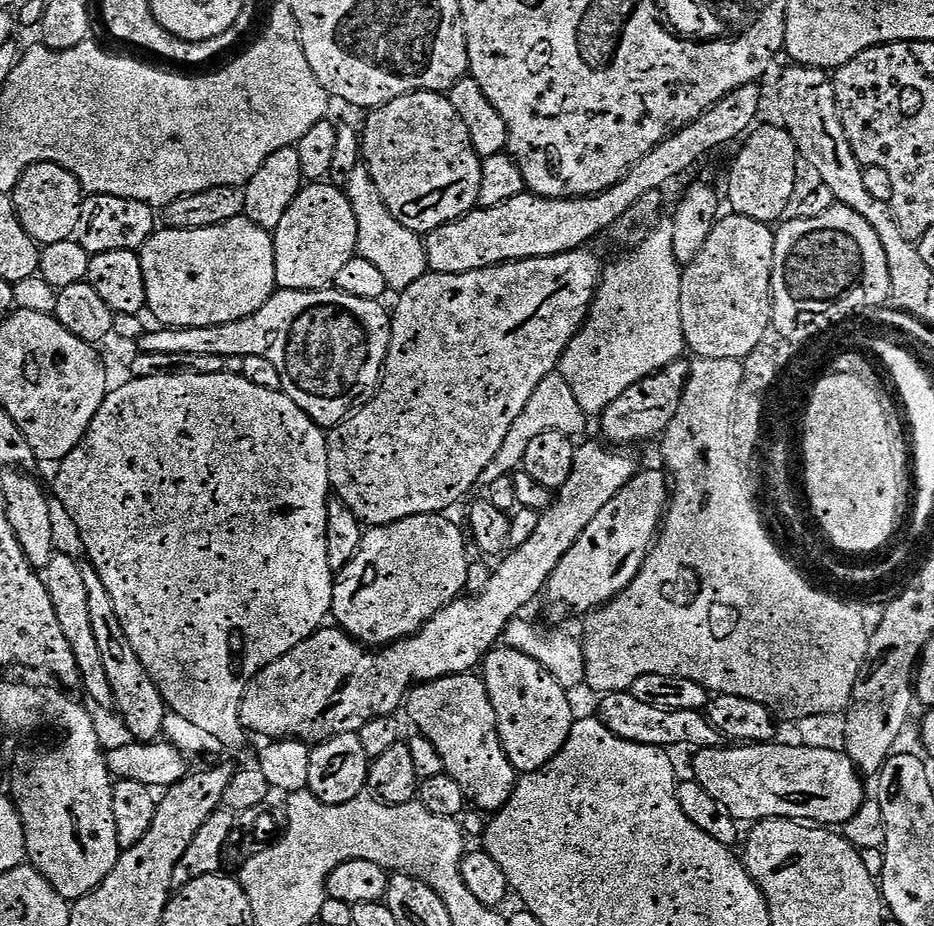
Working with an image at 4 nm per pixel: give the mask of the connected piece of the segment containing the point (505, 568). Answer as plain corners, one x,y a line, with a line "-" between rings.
603,443
584,444
575,449
573,469
565,484
559,488
552,505
540,513
538,526
534,534
520,548
513,548
495,565
489,581
482,591
469,595
469,600
457,598
445,608
438,610
416,635
397,640
387,646
380,646
375,651
369,650
359,640
352,639
339,626
321,627
320,631
306,638
294,650
266,666
248,683
244,697
240,700
240,722
249,733
257,732
264,738
291,738
305,742
321,742
344,732
359,733
360,727
376,716
392,716
401,711
414,685
419,686
429,680
441,680
444,676
464,676
472,667
479,665
484,657
497,647
504,628
513,617
519,617
523,608
545,591
550,574
558,562
578,542
582,530
598,518
598,510
606,506
625,488
633,476
637,475
636,460
627,456
624,450
609,450

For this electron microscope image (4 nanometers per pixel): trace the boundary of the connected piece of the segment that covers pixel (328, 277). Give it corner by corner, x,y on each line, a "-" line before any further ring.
312,182
301,187
294,202
274,229
274,266
277,289
319,292
338,278
346,262
357,255
358,218
343,187
331,182

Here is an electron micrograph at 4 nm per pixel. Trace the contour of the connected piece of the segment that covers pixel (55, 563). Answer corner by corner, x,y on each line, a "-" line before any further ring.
63,550
52,553
50,566
42,570
44,585
50,594
50,602
54,602
54,614
58,614
58,622
62,625
62,632
74,650
76,665
80,670
82,686
100,704
113,703
110,680
102,666
102,650
98,650
98,642
94,638
94,626
90,626
90,606
86,602
86,578
84,568
72,556
67,556

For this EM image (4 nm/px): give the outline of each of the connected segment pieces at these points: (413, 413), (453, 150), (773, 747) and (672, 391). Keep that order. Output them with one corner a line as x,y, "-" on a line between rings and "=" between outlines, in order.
587,247
577,248
574,252
563,252
557,256
513,260
511,264
495,264
492,268
462,274
442,274
428,270
424,276
399,293
400,301
396,304
396,312
394,308
391,313
392,337
388,357
384,360
384,370
374,395
367,401
369,404
365,408
357,407
347,420
335,425
327,433
328,482
331,491
343,504
350,506
350,510
360,519
361,525
379,526
393,524
408,516
447,513
447,508
454,507
476,483
481,483
486,466
490,466
498,450
502,450
502,442
506,442
506,434
510,434
514,418
522,414
538,382
557,371
569,342
576,337
576,333
583,328
585,320
588,319
588,309
592,307
596,285
599,284
602,275
602,260
588,251
=
411,92
405,96
394,98
389,104
384,104
381,108
373,108
367,113
368,121
362,127
362,164
368,168
369,176
373,180
374,186
378,188
378,193
382,196
382,202
404,227
417,234
427,234
438,230
444,224
450,224
454,220
459,220
462,216
467,216
469,212
477,207
478,186
482,180
482,170
480,162
482,157
474,150
470,142
470,134
466,126
462,126
462,118
454,114
454,106
450,106
447,95
438,92
=
744,742
739,746
702,748
692,760
691,779
741,822
795,820
816,826
843,826
864,805
865,781
846,752
838,749
806,749
775,742
=
683,359
661,368
659,372
650,374
634,386
617,391
612,401
605,403
599,417
600,428
604,431
603,439
612,446
628,446
624,444
640,444
643,440
663,437
664,429
674,422
678,414
678,406
684,403
684,389
688,386
689,365

